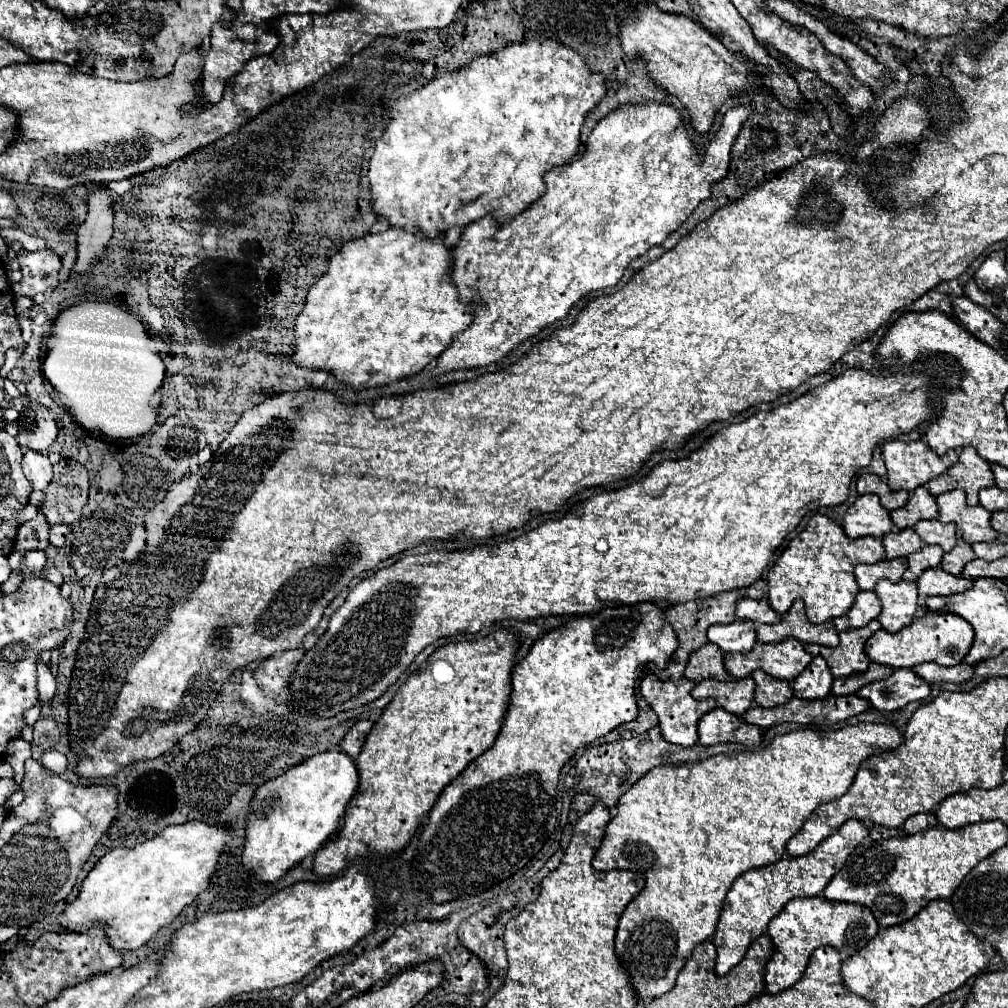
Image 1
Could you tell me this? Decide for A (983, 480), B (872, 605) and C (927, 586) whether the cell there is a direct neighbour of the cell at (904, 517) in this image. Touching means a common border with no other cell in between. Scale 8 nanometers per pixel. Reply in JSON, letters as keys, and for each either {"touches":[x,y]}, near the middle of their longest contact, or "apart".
{"A":{"touches":[929,491]},"B":"apart","C":"apart"}

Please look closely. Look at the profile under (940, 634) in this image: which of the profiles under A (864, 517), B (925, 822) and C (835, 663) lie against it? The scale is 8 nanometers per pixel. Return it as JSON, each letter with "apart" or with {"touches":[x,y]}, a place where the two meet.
{"A":"apart","B":"apart","C":{"touches":[865,644]}}

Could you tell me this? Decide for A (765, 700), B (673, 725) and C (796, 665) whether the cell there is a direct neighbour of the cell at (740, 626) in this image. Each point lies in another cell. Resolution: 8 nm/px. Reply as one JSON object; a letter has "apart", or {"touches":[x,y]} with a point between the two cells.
{"A":"apart","B":"apart","C":{"touches":[741,652]}}

